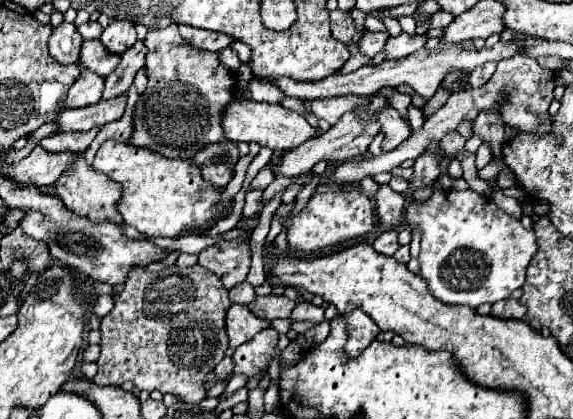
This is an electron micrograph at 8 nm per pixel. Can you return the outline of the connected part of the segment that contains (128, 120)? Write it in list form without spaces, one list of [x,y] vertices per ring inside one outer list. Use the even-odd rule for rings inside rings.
[[[130,85],[130,89],[128,89],[126,113],[122,115],[122,119],[118,119],[118,121],[114,121],[114,123],[108,123],[106,127],[100,127],[96,139],[90,143],[90,147],[88,147],[86,153],[84,153],[84,157],[86,157],[88,163],[92,163],[98,147],[100,147],[106,139],[116,139],[116,141],[120,141],[120,143],[126,143],[126,141],[128,141],[130,131],[132,131],[132,109],[134,109],[136,99],[138,99],[138,91],[136,91],[134,85]]]

